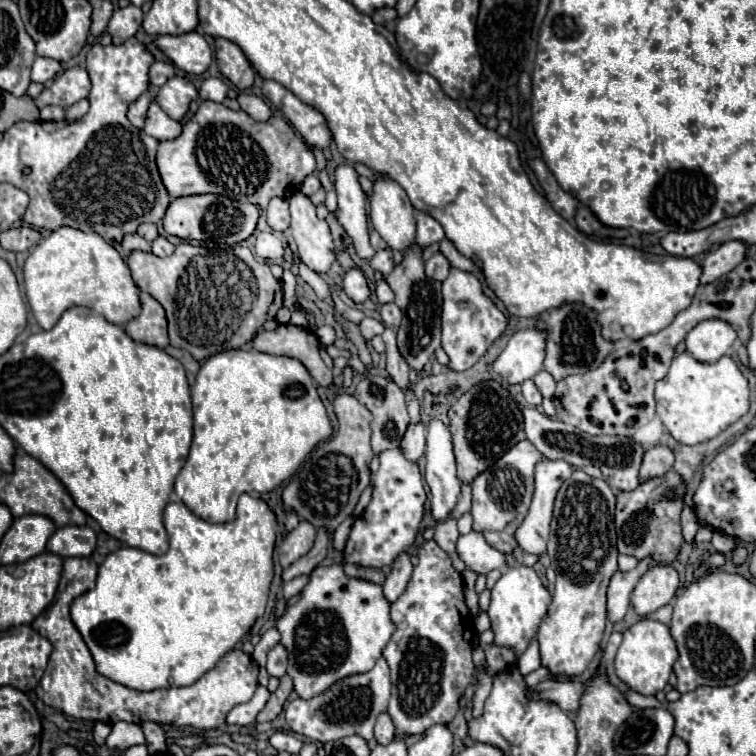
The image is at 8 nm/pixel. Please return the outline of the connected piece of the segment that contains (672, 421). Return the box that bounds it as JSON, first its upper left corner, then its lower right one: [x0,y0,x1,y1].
[655,350,749,444]

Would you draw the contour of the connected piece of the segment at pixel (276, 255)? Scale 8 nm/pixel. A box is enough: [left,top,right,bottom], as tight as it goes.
[255,232,285,262]

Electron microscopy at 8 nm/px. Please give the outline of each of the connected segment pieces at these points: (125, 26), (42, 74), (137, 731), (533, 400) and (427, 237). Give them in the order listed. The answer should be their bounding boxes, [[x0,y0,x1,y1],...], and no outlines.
[[107,4,143,44],[31,56,61,84],[107,722,145,750],[521,380,543,406],[415,210,445,248]]

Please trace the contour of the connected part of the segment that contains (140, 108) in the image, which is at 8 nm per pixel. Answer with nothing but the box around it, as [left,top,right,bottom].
[127,94,151,128]

